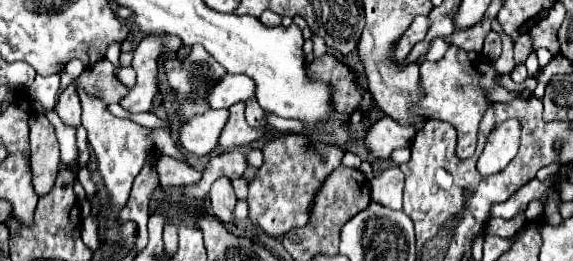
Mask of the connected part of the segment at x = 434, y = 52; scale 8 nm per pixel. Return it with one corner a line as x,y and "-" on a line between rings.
436,37
436,39
432,39
432,41
430,41
428,51
418,59
418,63
422,63
422,61
436,61
438,57
442,57
442,55
446,53
446,49
448,49
448,43
446,43
444,39

